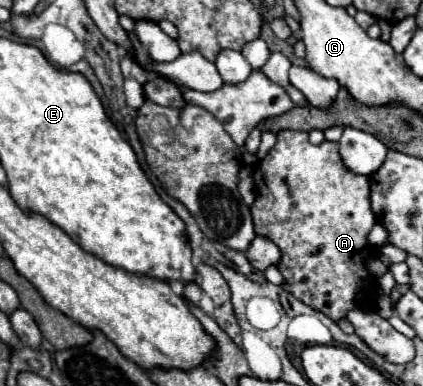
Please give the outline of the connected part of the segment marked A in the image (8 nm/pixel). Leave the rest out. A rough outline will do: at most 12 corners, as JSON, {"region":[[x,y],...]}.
{"region":[[281,131],[253,173],[281,287],[333,321],[377,293],[369,177]]}

